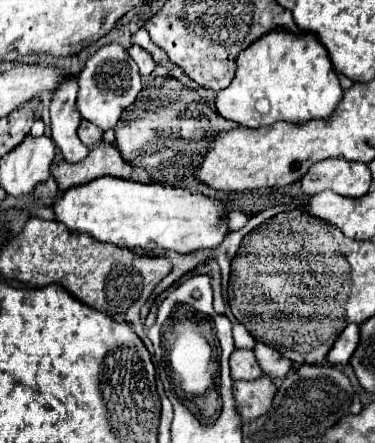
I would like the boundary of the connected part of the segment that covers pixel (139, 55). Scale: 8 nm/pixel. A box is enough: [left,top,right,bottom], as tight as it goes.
[129,46,155,76]

